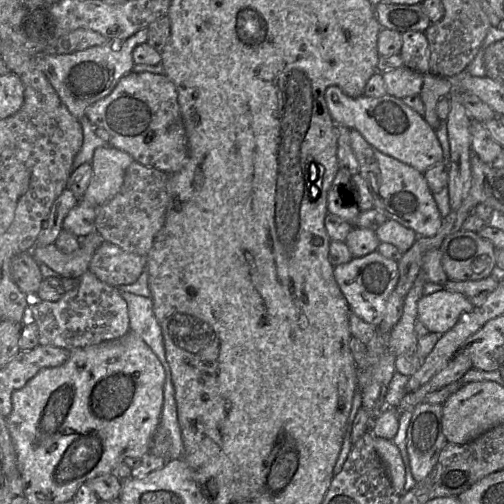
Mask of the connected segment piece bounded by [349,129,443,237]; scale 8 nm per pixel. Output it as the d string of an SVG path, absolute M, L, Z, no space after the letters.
M350 129L352 151L359 164L359 174L367 182L373 198L374 208L385 215L387 220L393 220L406 228L413 230L419 237L432 237L442 226L443 218L438 210L433 194L428 187L423 173L392 156L386 155L371 146L355 129Z

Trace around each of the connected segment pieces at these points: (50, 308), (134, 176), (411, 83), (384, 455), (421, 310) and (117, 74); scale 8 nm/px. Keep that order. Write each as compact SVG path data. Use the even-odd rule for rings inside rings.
M89 270L78 281L78 286L58 301L31 300L28 320L37 324L39 345L71 350L120 338L130 331L128 307L120 289L100 281Z
M133 161L126 170L123 184L116 196L95 207L96 232L105 242L117 245L126 252L147 256L165 222L168 177L165 172Z
M405 66L387 70L382 77L386 94L400 99L419 95L423 84L423 74Z
M373 438L374 448L384 464L387 475L394 489L403 494L406 492L406 469L398 447L392 440Z
M448 290L422 296L417 302L417 319L432 333L444 334L473 304L462 294Z
M144 28L126 39L108 39L111 41L71 54L36 56L39 69L44 72L61 101L70 113L80 120L89 105L106 97L123 76L132 72L135 64L132 57L133 49L146 43L147 39L148 30Z

